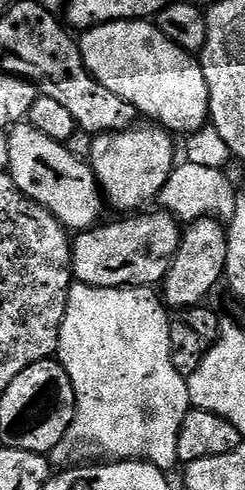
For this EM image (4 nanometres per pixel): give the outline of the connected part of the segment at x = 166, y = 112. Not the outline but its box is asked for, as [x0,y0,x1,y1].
[80,19,210,133]

